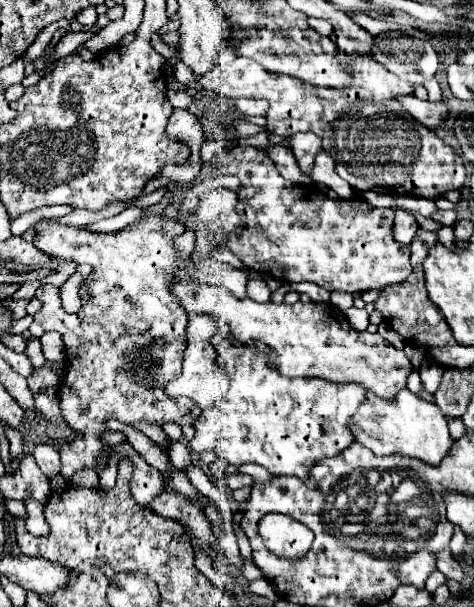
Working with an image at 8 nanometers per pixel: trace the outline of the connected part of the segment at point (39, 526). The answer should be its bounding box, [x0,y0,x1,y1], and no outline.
[25,499,45,535]

